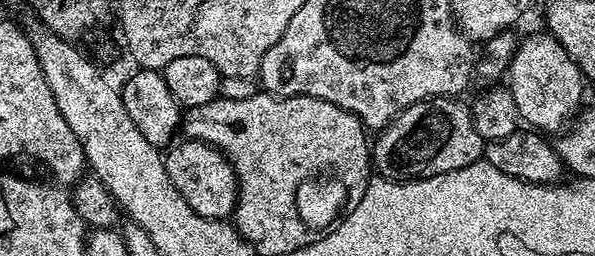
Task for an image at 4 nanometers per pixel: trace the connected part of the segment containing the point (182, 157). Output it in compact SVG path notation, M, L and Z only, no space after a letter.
M181 141L164 152L165 168L183 201L204 219L228 220L237 206L237 174L223 152L209 143Z

